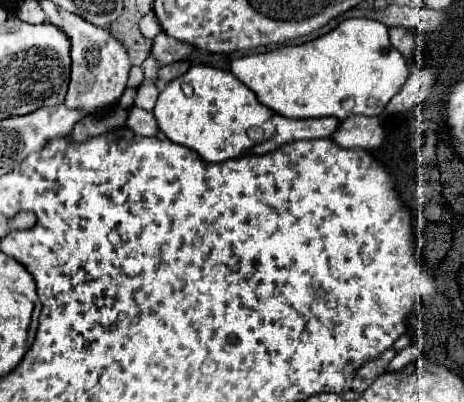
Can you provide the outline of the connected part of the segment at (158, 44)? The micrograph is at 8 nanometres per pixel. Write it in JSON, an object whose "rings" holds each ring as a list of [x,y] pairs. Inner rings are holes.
{"rings":[[[159,33],[155,39],[153,39],[153,55],[163,63],[163,65],[169,65],[169,63],[175,63],[183,57],[187,57],[193,47],[187,45],[187,43],[181,43],[165,33]]]}

